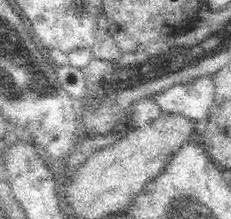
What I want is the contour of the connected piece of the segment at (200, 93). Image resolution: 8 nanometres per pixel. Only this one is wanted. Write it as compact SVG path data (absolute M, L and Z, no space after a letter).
M212 77L195 79L189 85L175 85L165 93L156 95L156 100L165 115L177 114L191 120L198 135L206 129L213 99Z

